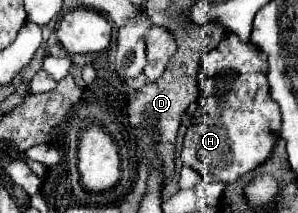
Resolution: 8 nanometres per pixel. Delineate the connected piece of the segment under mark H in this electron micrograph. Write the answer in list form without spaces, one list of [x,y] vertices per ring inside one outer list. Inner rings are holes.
[[[227,33],[223,41],[203,57],[197,71],[197,83],[199,83],[197,111],[193,113],[183,139],[183,153],[181,153],[183,165],[201,171],[201,175],[215,175],[223,183],[235,183],[241,175],[253,171],[269,157],[279,137],[281,115],[277,103],[269,93],[265,71],[267,71],[265,53],[257,51],[253,43],[243,43],[235,33]]]

